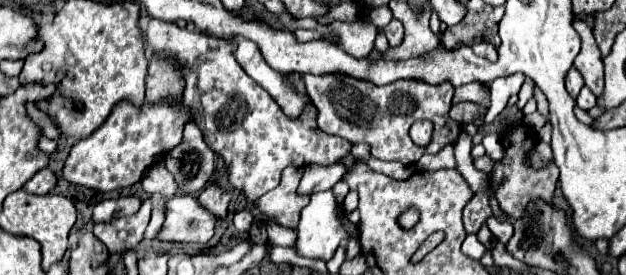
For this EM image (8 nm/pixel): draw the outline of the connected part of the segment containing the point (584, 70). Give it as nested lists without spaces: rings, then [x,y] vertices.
[[[574,16],[574,28],[576,28],[576,32],[580,34],[580,40],[582,40],[580,54],[574,60],[574,68],[582,74],[586,88],[590,88],[598,96],[602,92],[602,86],[604,86],[600,50],[596,46],[594,36],[592,36],[592,28],[582,18]]]

